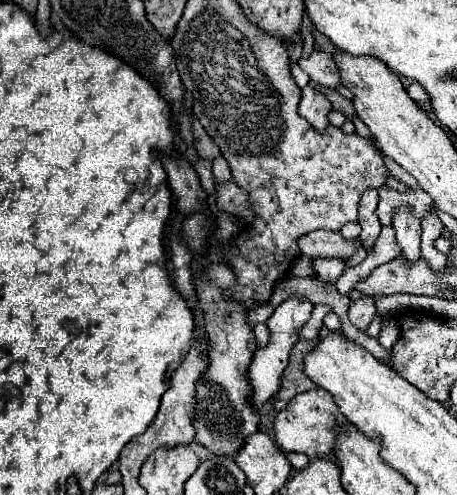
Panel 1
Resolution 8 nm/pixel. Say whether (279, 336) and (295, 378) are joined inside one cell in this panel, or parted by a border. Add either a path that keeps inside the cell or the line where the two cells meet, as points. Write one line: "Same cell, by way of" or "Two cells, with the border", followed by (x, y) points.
Two cells, with the border (269, 402), (279, 390), (280, 378), (288, 365), (290, 350), (292, 350), (294, 344)

